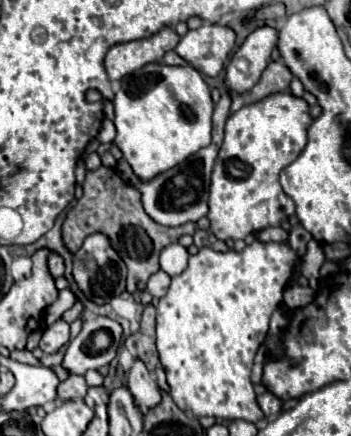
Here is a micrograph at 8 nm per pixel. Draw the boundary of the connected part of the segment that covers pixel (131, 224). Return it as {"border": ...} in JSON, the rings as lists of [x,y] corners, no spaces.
{"border":[[[100,166],[98,170],[88,172],[82,188],[84,188],[84,196],[68,212],[68,216],[62,224],[64,244],[70,252],[76,252],[82,246],[84,238],[94,232],[104,232],[106,236],[110,236],[114,250],[122,256],[124,264],[128,266],[126,290],[130,294],[146,290],[148,278],[160,270],[158,258],[166,246],[176,242],[182,234],[194,234],[194,230],[196,230],[194,222],[190,222],[186,226],[178,226],[178,228],[168,228],[168,226],[154,222],[150,216],[146,216],[146,212],[142,208],[140,192],[132,184],[124,182],[114,168]]]}

